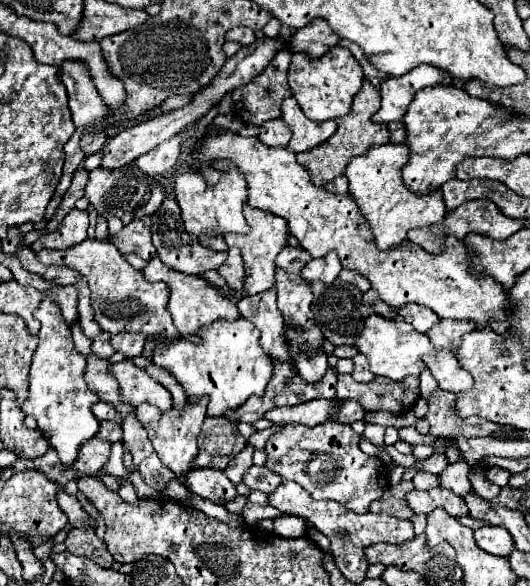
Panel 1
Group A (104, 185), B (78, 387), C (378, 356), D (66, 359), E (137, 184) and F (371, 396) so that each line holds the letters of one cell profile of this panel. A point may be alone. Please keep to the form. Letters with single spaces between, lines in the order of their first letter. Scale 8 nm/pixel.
A E
B D
C
F

